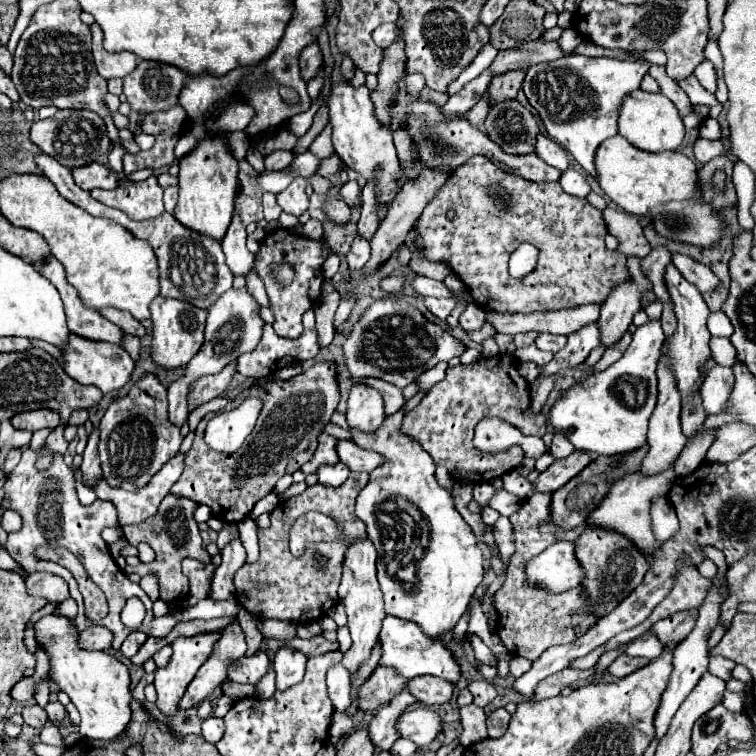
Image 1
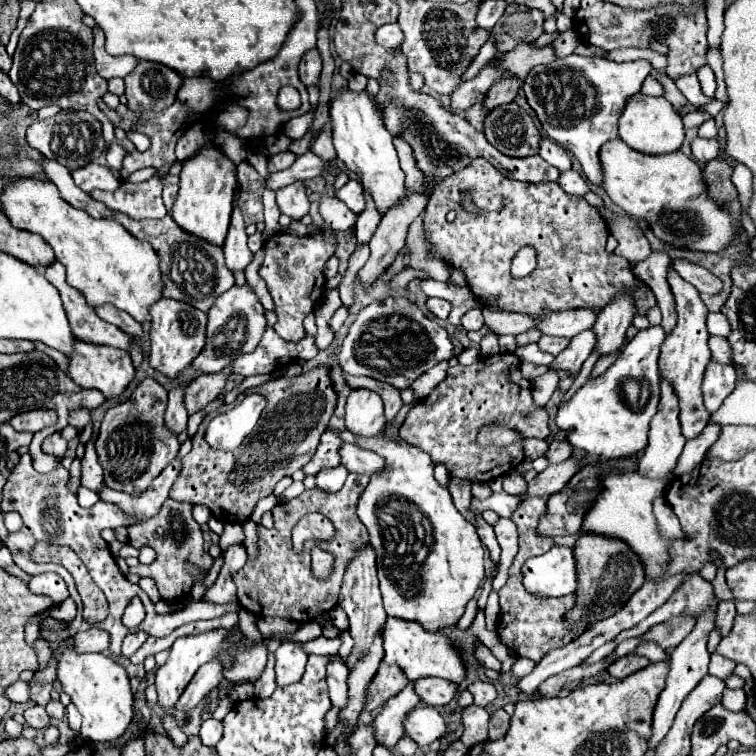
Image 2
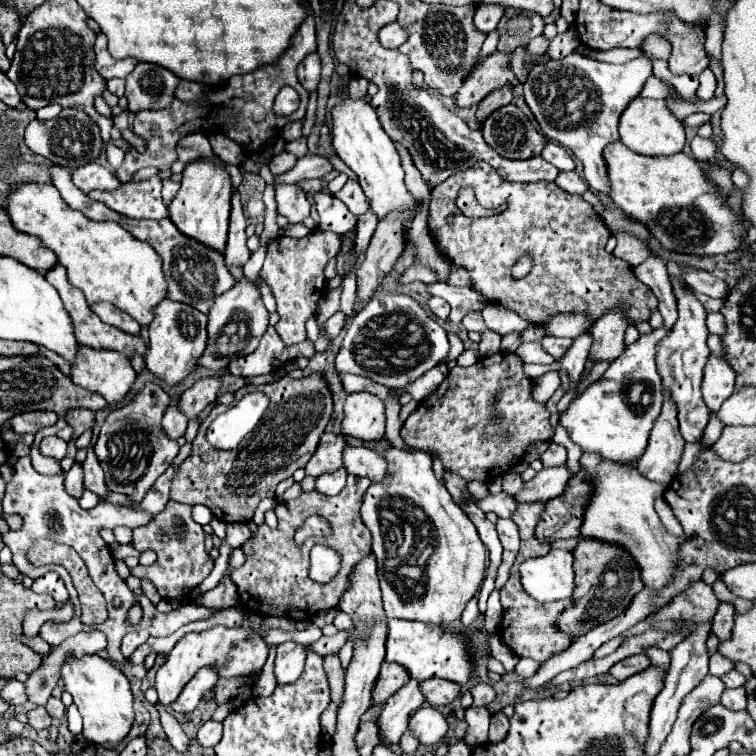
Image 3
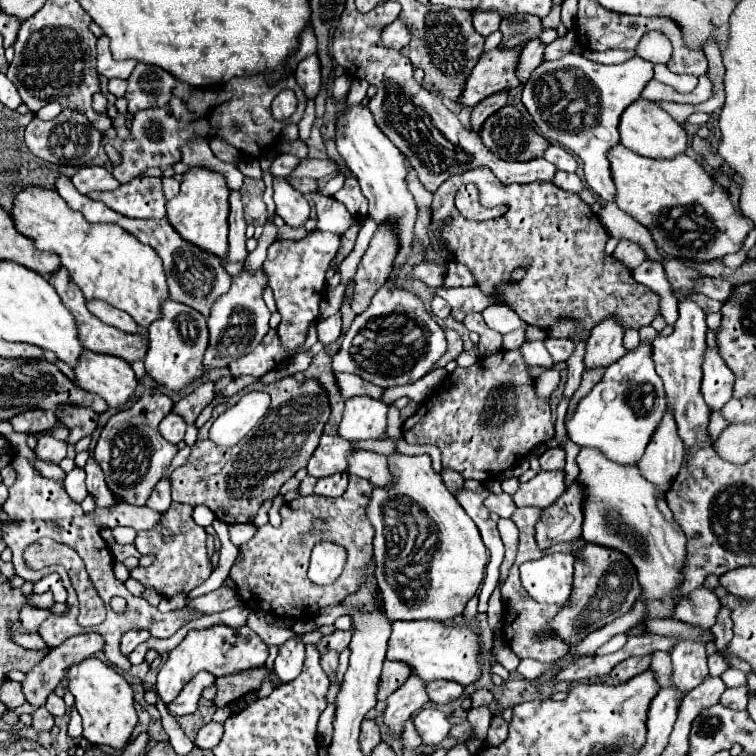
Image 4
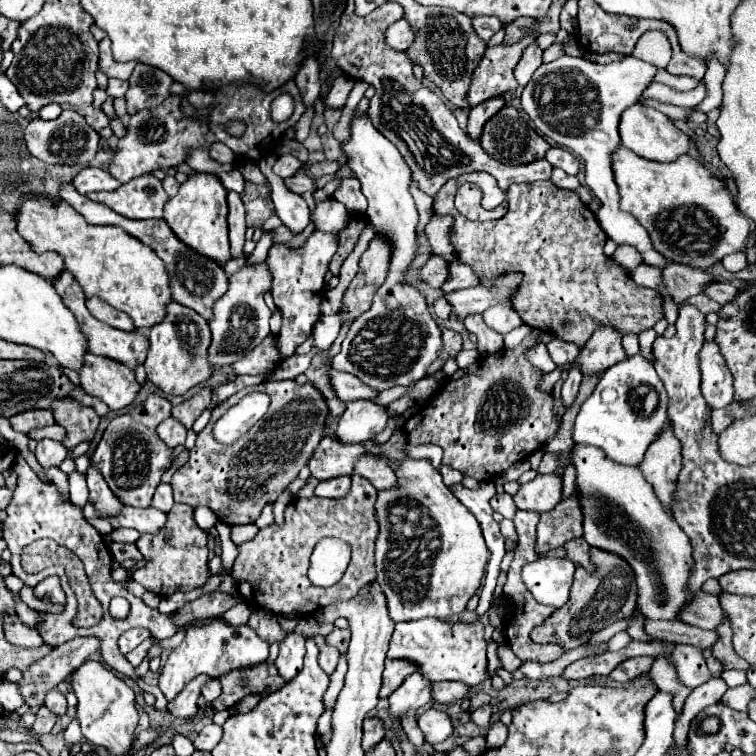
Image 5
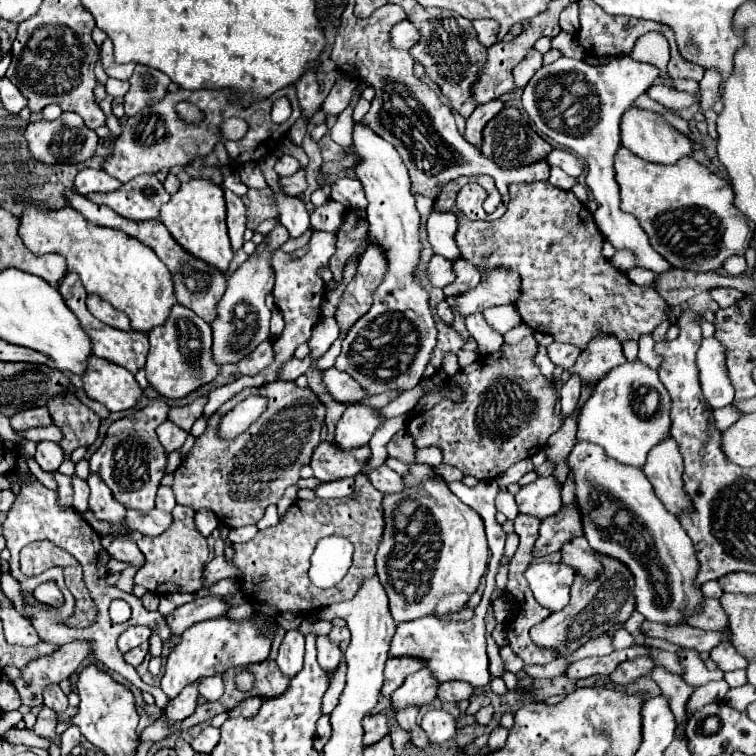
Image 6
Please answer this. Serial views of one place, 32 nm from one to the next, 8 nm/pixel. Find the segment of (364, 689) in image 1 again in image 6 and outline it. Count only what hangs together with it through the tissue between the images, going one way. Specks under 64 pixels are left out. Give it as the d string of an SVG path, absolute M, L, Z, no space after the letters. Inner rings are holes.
M406 656L404 658L388 658L386 670L384 670L382 696L392 696L392 692L396 688L400 688L404 678L412 672L418 672L420 668L424 668L424 664L420 660L412 660L412 658L406 658Z

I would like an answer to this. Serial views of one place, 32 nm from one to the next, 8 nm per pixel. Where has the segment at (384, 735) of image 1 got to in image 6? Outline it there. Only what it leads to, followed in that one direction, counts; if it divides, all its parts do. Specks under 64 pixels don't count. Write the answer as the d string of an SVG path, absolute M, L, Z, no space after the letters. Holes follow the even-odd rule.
M428 670L414 672L404 680L404 684L390 698L394 714L400 712L400 708L406 708L408 704L424 706L426 702L432 702L436 698L436 686L438 680L432 678Z

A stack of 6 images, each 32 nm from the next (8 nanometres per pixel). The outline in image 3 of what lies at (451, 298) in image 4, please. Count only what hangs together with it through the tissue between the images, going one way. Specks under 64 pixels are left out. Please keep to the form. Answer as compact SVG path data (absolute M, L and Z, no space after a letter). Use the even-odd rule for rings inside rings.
M436 282L436 284L426 284L426 288L431 296L440 296L452 306L448 320L452 320L454 324L460 324L464 314L468 314L470 310L482 310L486 306L484 296L474 292L470 286L456 288L446 282Z

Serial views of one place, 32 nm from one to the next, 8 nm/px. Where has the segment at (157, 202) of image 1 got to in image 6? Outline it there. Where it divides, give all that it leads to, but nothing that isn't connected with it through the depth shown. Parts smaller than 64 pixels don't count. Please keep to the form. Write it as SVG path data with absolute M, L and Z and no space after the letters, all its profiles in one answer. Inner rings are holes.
M140 174L114 192L88 194L88 200L104 204L130 220L150 220L160 216L160 208L170 200L170 196L154 174Z

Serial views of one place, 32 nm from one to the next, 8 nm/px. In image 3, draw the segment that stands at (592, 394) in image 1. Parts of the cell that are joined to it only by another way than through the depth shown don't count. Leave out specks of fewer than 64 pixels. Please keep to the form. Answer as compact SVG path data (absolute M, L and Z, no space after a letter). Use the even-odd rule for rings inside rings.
M654 328L648 334L640 334L640 338L626 346L624 354L610 364L600 380L592 382L568 404L558 418L558 424L568 430L574 444L582 446L586 452L596 452L606 460L620 460L624 464L634 462L644 454L652 422L662 408L662 380L656 372L656 344L668 332L665 328Z

